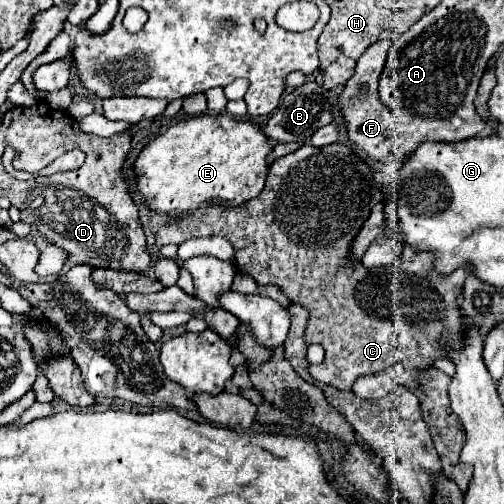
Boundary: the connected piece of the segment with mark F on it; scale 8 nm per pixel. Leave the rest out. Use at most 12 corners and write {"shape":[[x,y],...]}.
{"shape":[[390,40],[366,48],[338,96],[348,142],[370,160],[394,148],[378,96]]}

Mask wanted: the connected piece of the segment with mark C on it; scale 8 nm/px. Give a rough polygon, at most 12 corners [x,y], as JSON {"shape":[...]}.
{"shape":[[304,144],[264,190],[162,226],[222,236],[308,310],[338,390],[466,346],[466,268],[344,266],[382,200],[348,146]]}

